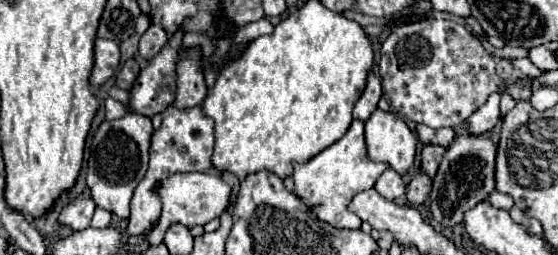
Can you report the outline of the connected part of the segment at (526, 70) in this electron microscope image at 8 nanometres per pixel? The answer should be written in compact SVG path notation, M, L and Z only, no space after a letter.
M508 58L508 62L514 66L514 68L518 68L522 74L526 74L526 76L538 76L540 74L540 70L536 70L536 66L532 66L532 62L528 60L528 58Z

